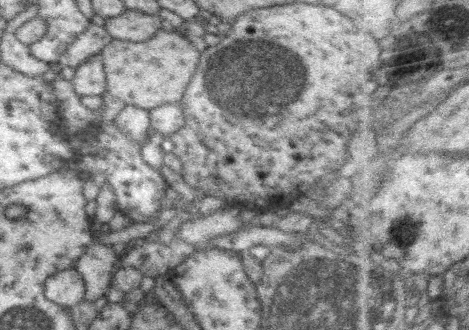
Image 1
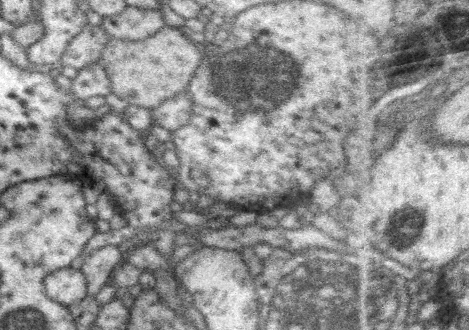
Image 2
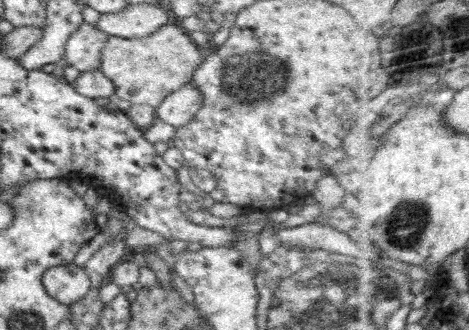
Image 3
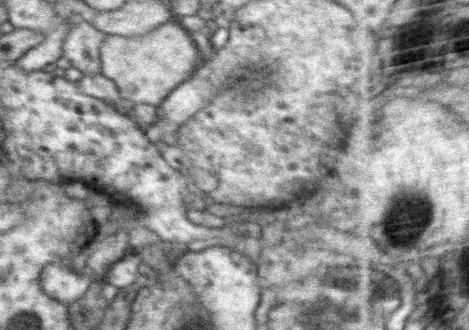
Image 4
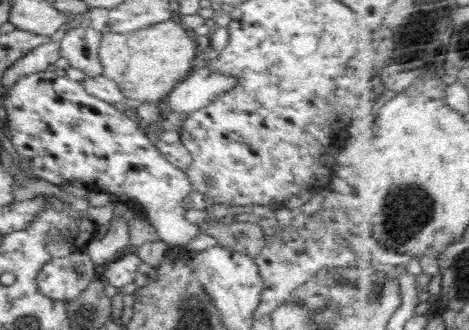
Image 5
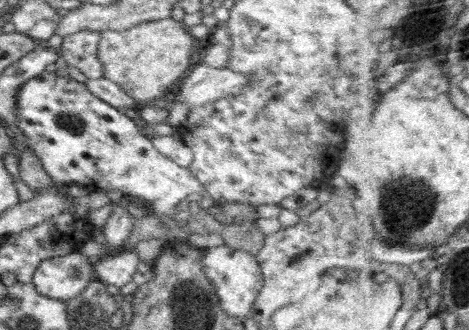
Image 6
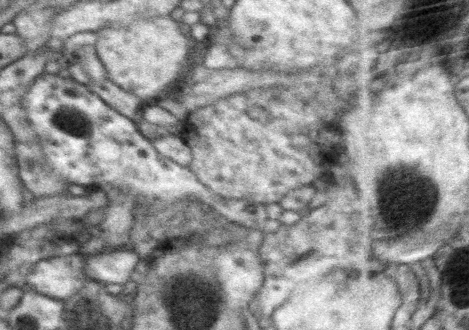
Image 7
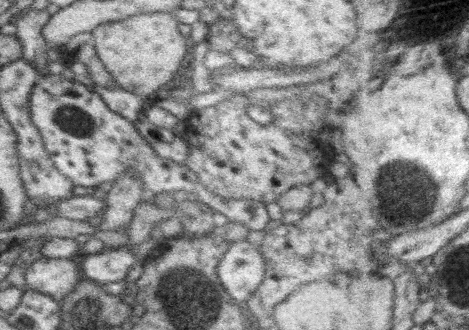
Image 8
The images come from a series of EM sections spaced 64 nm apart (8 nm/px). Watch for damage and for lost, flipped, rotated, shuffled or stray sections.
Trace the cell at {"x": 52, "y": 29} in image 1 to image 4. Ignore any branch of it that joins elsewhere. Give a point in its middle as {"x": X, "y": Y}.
{"x": 52, "y": 49}

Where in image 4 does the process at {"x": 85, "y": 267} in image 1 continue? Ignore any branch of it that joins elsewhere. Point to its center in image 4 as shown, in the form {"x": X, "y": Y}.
{"x": 104, "y": 254}

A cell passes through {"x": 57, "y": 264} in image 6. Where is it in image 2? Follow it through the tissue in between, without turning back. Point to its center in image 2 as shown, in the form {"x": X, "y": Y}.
{"x": 68, "y": 286}

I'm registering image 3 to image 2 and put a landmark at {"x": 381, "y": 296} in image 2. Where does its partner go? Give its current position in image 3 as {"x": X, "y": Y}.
{"x": 381, "y": 296}

